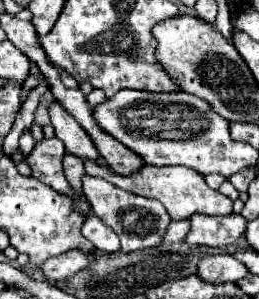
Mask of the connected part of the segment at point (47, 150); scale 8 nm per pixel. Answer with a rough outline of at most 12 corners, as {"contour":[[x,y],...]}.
{"contour":[[57,137],[35,143],[27,163],[35,179],[71,195]]}

